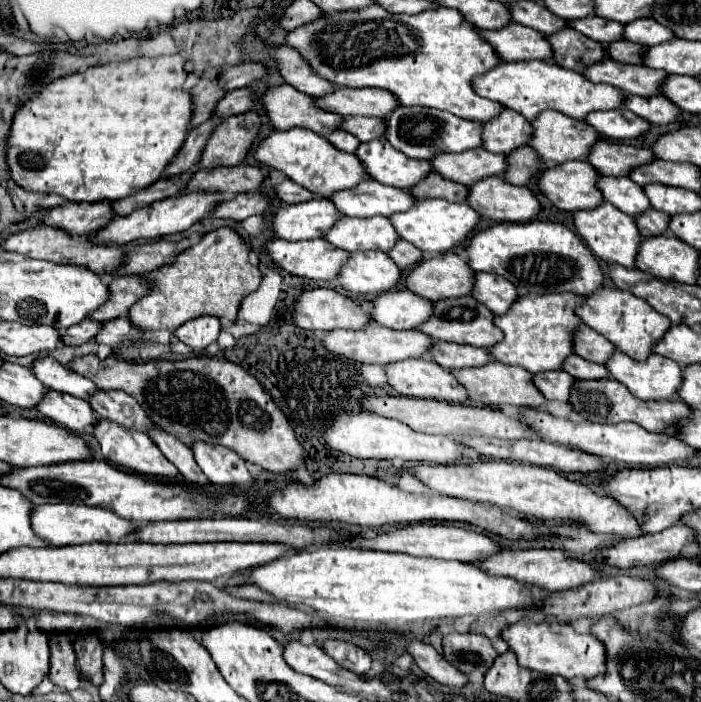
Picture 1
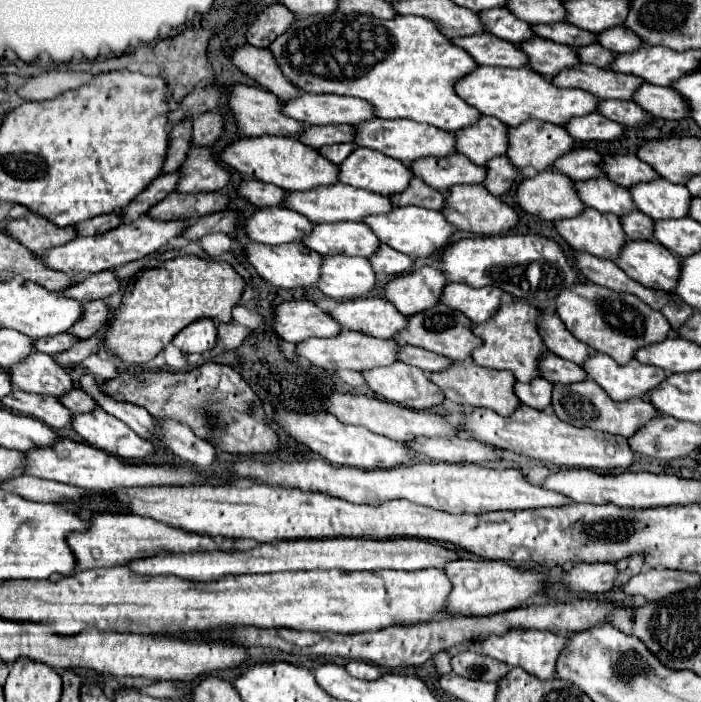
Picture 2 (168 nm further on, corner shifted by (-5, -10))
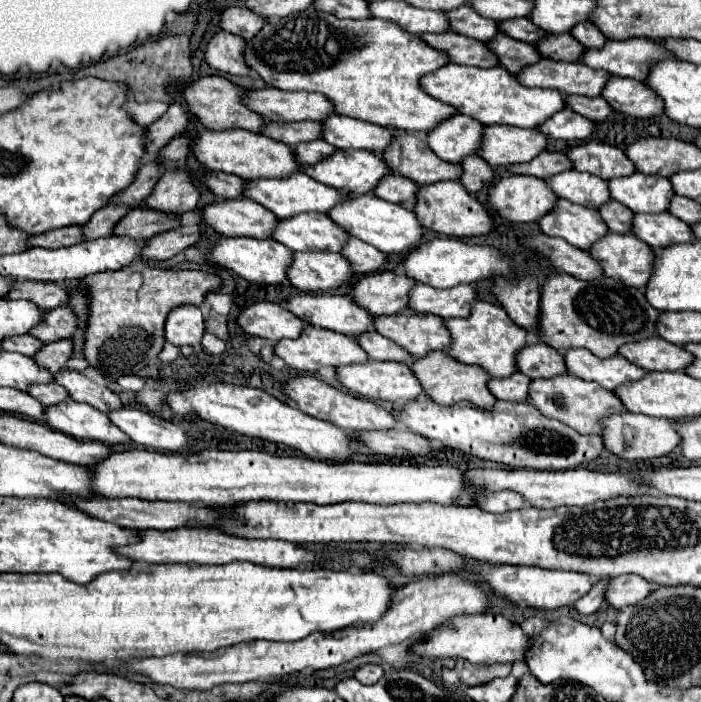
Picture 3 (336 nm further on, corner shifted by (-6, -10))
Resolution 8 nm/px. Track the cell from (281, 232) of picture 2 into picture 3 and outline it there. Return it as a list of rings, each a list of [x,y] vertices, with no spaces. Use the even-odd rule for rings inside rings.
[[[248,198],[220,200],[204,206],[202,222],[220,236],[268,238],[276,226],[276,216],[262,208],[262,204]]]

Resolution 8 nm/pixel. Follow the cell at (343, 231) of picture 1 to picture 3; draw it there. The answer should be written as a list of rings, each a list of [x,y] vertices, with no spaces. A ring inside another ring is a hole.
[[[306,212],[300,216],[290,216],[288,220],[278,220],[270,238],[294,252],[340,252],[350,236],[340,226],[336,226],[326,214]]]

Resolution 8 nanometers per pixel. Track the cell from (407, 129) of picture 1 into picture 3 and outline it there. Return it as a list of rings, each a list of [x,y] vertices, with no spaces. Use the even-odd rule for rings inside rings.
[[[338,114],[328,116],[322,124],[324,124],[322,140],[326,140],[338,150],[364,148],[372,152],[384,152],[396,134],[394,128],[382,128],[368,124],[364,120],[338,116]]]

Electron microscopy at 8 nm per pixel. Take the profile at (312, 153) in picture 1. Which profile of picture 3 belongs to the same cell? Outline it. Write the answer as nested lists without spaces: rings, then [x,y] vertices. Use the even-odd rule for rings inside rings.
[[[202,130],[192,144],[192,152],[196,160],[208,170],[220,170],[226,174],[240,176],[244,180],[286,178],[292,172],[302,170],[290,146],[248,130]]]

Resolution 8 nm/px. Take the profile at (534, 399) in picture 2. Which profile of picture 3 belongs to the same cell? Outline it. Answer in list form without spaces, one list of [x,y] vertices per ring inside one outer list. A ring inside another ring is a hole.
[[[514,372],[508,378],[492,378],[488,382],[488,390],[498,400],[508,400],[508,402],[526,402],[528,386],[530,386],[530,378],[524,376],[522,372]]]

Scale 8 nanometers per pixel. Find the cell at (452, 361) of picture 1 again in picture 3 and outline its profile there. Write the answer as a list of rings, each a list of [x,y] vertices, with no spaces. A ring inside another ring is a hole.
[[[374,330],[362,332],[356,340],[370,360],[394,360],[394,362],[408,362],[408,364],[414,360],[404,348],[396,348],[392,340],[380,336]]]

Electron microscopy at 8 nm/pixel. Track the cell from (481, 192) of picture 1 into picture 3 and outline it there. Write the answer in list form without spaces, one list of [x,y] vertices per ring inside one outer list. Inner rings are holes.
[[[444,180],[432,186],[420,186],[416,192],[414,214],[416,218],[420,218],[422,226],[450,238],[470,238],[488,234],[492,230],[492,218],[488,216],[488,212],[480,206],[480,202],[474,196],[470,196],[464,190],[464,186],[458,180]]]

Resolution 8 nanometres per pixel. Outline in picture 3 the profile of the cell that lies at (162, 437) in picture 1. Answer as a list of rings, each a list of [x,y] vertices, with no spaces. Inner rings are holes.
[[[60,370],[54,374],[56,376],[56,384],[62,384],[68,392],[70,398],[74,402],[86,402],[102,412],[114,410],[114,408],[122,408],[120,398],[108,390],[106,386],[100,386],[96,382],[92,382],[90,378],[86,378],[82,372],[74,372],[74,370]]]

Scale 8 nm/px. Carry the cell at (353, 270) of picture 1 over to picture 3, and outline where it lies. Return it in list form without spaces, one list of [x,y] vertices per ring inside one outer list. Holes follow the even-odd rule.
[[[294,252],[292,264],[288,266],[288,282],[304,292],[328,292],[342,284],[350,284],[354,272],[342,254],[334,252]]]

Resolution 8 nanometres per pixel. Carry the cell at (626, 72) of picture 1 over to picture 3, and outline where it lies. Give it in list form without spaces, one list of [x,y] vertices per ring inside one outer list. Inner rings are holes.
[[[540,60],[532,66],[522,68],[516,74],[518,82],[524,86],[552,88],[562,94],[580,94],[580,96],[600,96],[610,74],[602,70],[588,68],[580,62],[556,62]]]

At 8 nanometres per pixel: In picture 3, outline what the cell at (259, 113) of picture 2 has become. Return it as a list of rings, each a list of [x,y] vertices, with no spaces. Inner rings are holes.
[[[204,76],[182,88],[182,96],[184,96],[184,102],[188,104],[190,114],[196,116],[208,130],[244,128],[250,132],[258,132],[260,126],[264,124],[264,120],[262,120],[262,116],[256,116],[254,112],[250,112],[250,108],[246,108],[242,104],[240,92],[242,92],[240,86],[228,82],[222,76]]]

